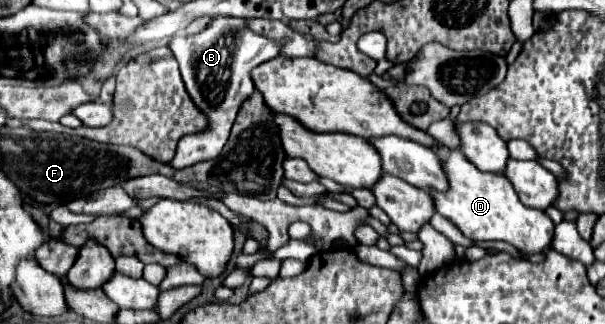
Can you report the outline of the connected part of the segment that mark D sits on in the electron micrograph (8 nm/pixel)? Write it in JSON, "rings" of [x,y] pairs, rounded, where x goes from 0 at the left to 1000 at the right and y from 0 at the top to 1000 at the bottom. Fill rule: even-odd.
{"rings":[[[745,463],[736,494],[736,519],[745,556],[745,586],[732,605],[719,605],[719,642],[742,673],[779,741],[831,741],[848,753],[864,784],[888,784],[911,765],[917,691],[901,654],[884,654],[861,630],[848,568],[825,537],[795,531],[779,506],[765,469]]]}

